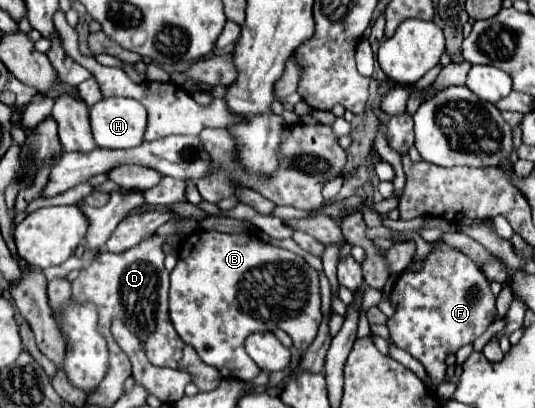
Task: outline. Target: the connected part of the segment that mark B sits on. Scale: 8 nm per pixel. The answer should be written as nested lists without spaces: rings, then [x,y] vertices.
[[[196,231],[180,241],[178,263],[170,273],[170,321],[182,339],[196,349],[206,365],[216,367],[224,377],[236,377],[252,381],[260,369],[244,351],[244,339],[254,331],[282,329],[292,337],[296,349],[306,351],[318,333],[322,319],[320,311],[320,283],[318,273],[296,253],[264,243],[254,233],[220,233],[220,231]]]

